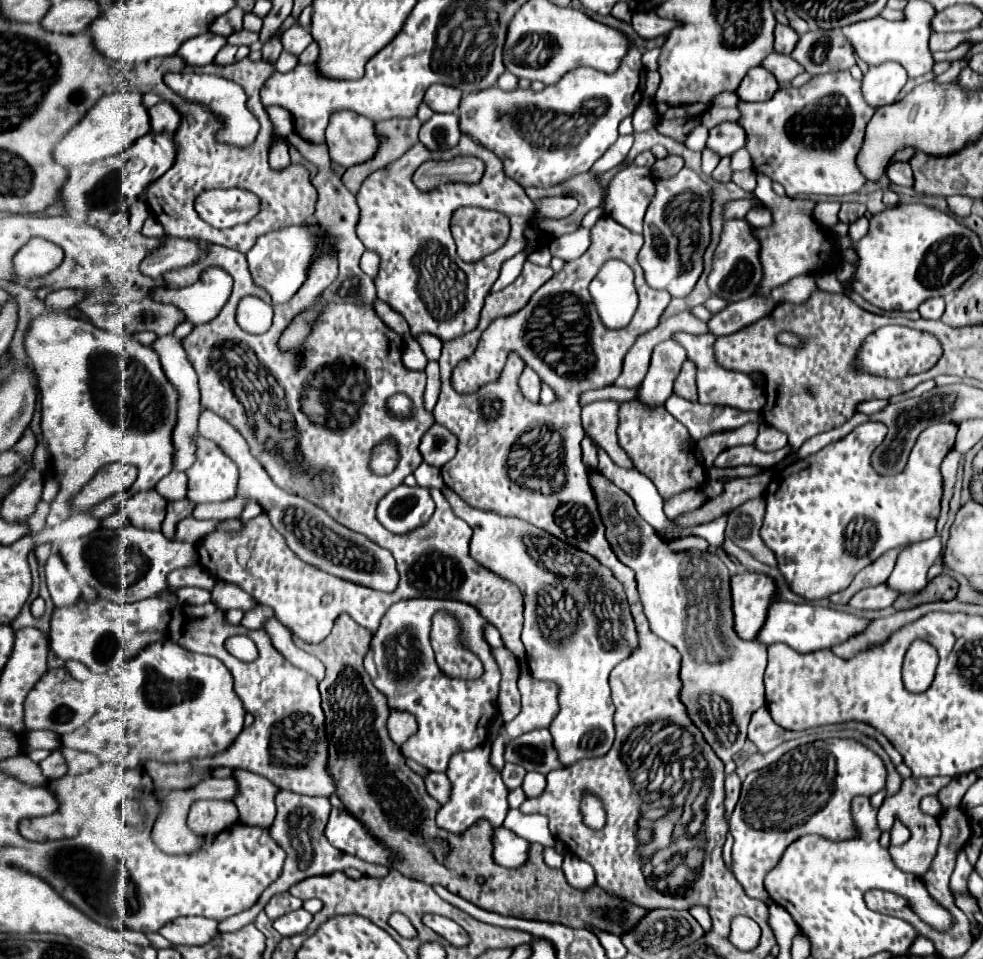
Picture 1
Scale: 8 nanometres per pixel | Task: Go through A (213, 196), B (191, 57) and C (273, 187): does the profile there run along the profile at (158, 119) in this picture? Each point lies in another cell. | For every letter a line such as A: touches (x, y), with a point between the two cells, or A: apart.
A: apart
B: apart
C: touches (178, 113)

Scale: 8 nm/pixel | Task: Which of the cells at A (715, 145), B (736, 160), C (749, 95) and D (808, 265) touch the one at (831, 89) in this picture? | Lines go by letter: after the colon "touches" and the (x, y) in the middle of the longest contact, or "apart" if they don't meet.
A: touches (744, 131)
B: touches (749, 156)
C: touches (761, 101)
D: touches (766, 176)

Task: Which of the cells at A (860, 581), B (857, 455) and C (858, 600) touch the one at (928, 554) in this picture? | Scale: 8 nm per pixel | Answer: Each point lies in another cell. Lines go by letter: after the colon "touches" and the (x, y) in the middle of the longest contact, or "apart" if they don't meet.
A: touches (894, 565)
B: touches (923, 540)
C: touches (892, 588)

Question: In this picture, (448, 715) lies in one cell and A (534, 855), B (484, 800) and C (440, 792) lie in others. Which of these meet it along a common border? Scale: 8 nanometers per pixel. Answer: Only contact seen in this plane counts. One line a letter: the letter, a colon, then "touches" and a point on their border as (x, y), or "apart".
A: touches (369, 674)
B: touches (462, 752)
C: touches (437, 771)

